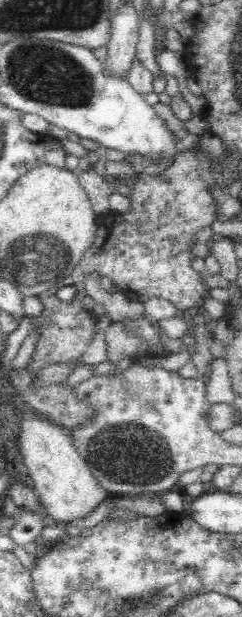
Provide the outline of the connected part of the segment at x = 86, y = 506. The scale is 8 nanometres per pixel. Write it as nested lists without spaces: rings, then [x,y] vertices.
[[[21,412],[18,446],[29,475],[35,483],[34,493],[50,523],[64,525],[87,518],[111,494],[94,478],[81,458],[72,438],[60,424],[39,417],[39,412]]]

